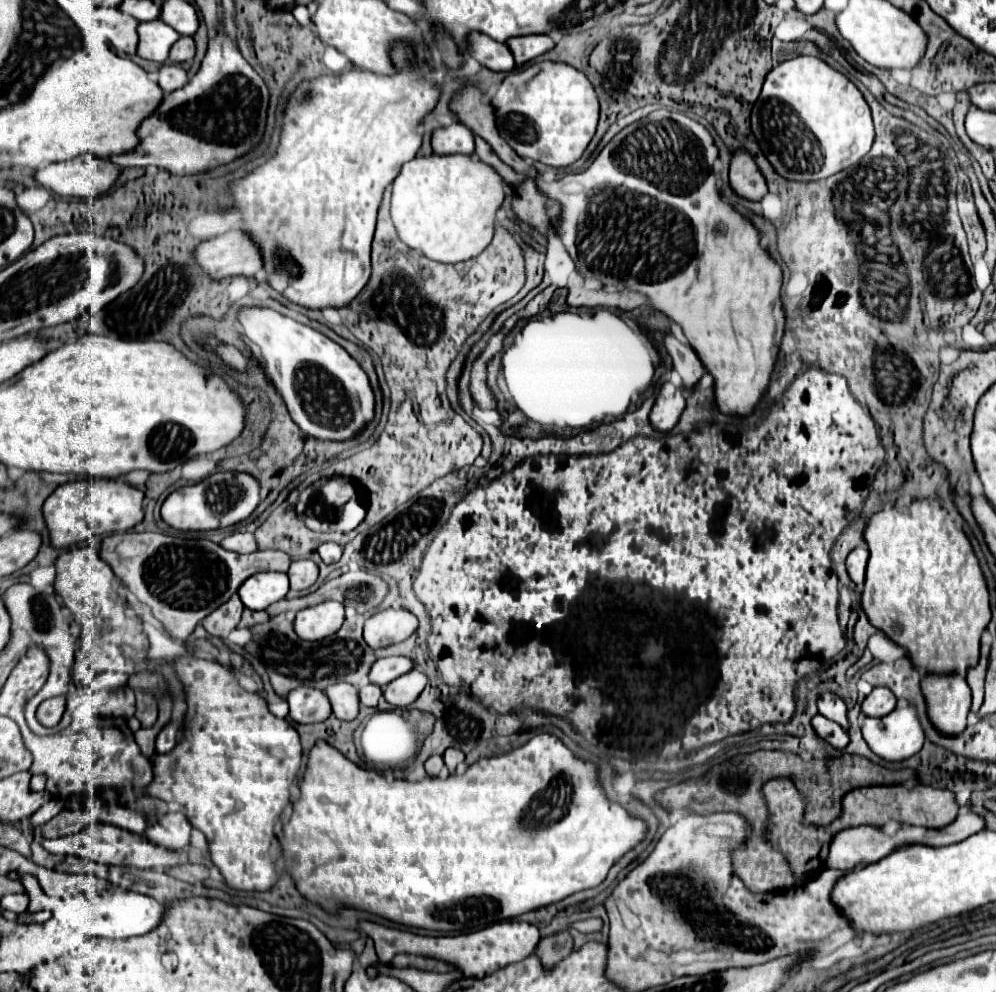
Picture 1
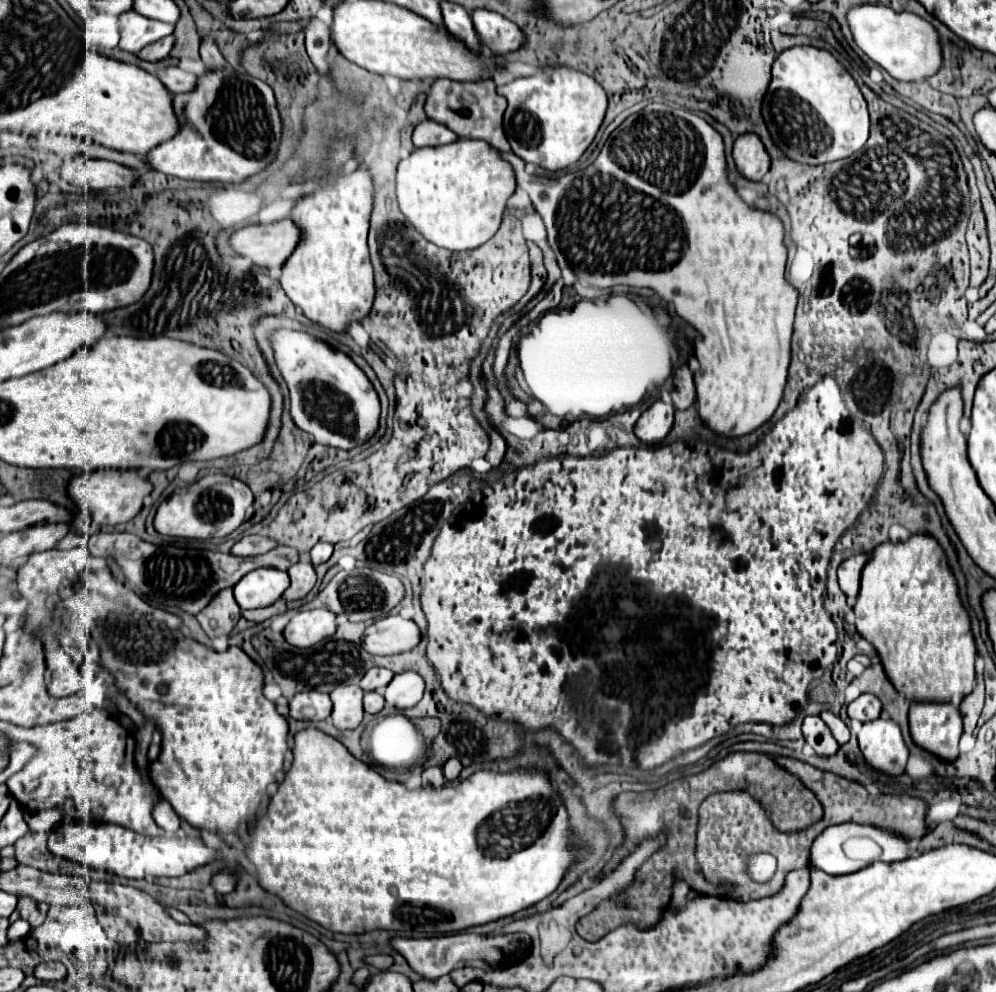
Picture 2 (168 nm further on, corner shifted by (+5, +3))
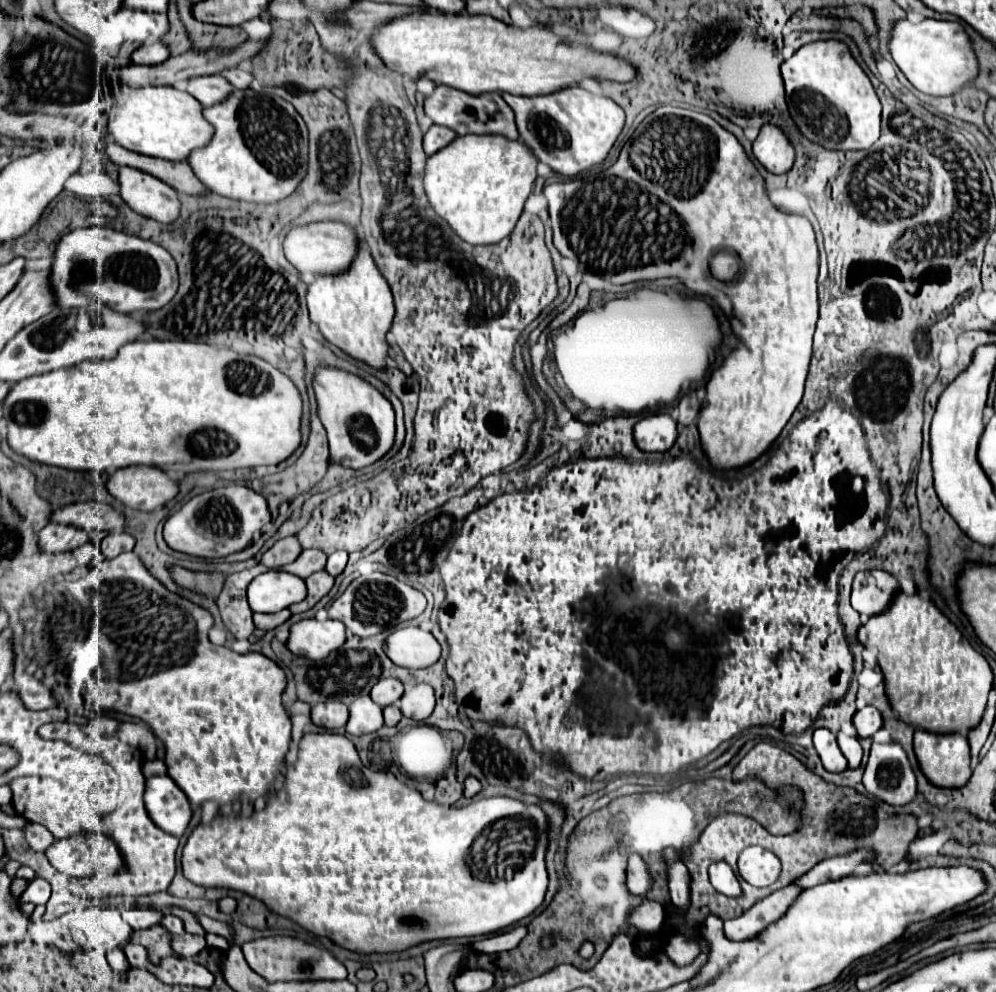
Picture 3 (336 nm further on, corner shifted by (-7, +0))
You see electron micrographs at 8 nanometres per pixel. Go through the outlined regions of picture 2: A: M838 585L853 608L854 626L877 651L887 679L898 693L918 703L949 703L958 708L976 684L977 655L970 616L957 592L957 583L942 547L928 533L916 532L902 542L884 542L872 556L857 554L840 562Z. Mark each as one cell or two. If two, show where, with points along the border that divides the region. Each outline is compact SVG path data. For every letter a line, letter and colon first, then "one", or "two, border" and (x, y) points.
A: two, border (869, 557), (862, 568), (858, 594), (853, 608)

